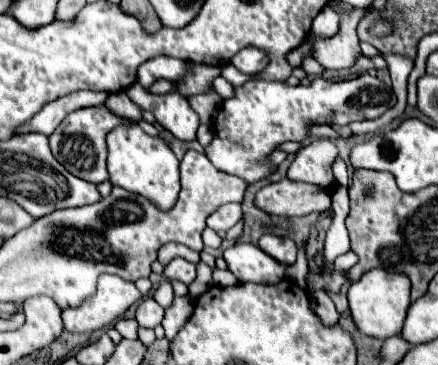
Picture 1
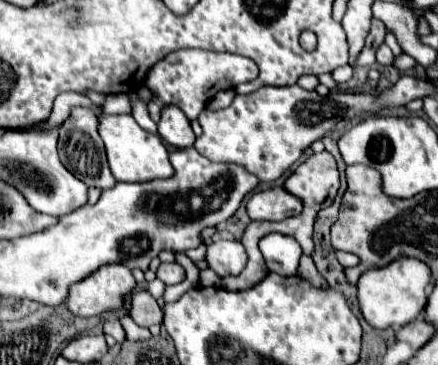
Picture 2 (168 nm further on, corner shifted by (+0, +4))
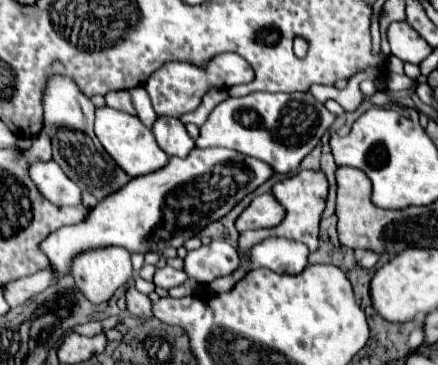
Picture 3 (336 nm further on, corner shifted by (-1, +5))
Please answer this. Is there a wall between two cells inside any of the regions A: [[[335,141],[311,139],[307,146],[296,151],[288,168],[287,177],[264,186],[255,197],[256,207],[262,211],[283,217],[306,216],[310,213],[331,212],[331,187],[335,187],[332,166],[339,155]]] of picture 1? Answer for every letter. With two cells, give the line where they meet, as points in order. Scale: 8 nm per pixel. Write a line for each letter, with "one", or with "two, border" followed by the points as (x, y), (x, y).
A: two, border (287, 178), (315, 183), (330, 189)

